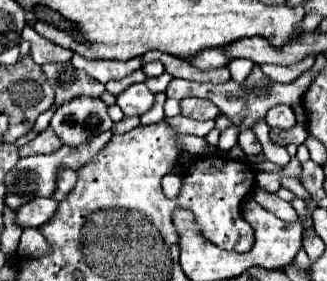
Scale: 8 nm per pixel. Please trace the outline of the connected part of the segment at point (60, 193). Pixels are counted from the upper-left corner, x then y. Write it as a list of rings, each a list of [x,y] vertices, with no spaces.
[[[66,166],[58,168],[58,176],[56,176],[56,190],[52,194],[52,198],[56,198],[58,202],[66,198],[66,194],[72,190],[72,184],[76,184],[76,172],[68,170]]]

